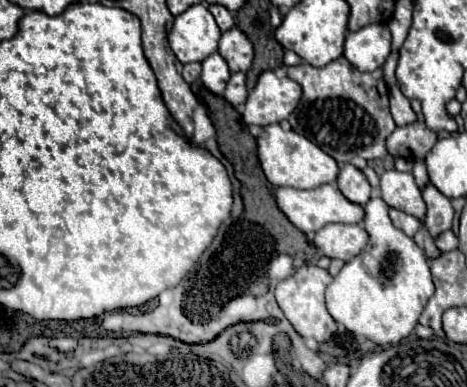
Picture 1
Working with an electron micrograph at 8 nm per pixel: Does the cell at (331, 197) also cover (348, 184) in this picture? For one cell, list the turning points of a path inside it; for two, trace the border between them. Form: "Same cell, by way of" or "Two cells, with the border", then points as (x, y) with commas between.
Two cells, with the border (337, 184), (342, 195), (350, 203), (355, 203), (364, 208)

